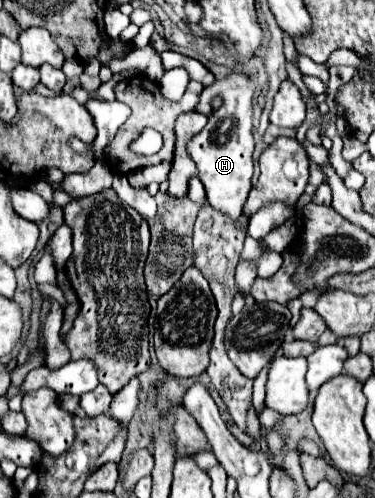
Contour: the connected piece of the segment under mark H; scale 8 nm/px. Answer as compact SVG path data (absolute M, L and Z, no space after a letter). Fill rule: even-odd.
M231 73L223 79L217 79L211 87L205 87L199 103L193 111L205 113L209 117L209 123L203 127L203 131L187 141L187 153L195 161L199 169L199 179L205 185L207 201L215 207L227 213L229 217L237 219L243 211L245 197L251 191L251 177L253 177L253 97L257 91L257 83L243 75L243 73ZM219 95L223 97L223 105L219 109L209 109L203 105L209 105L209 101Z

